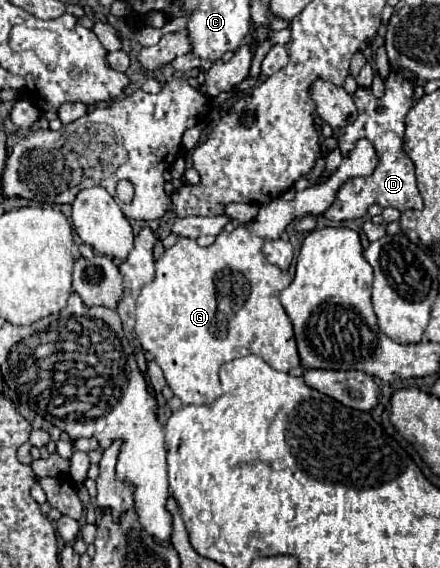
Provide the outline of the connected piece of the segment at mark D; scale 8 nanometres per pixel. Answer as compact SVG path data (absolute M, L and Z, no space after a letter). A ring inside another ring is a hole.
M390 73L384 79L384 97L376 99L370 91L370 87L360 87L354 91L354 101L358 105L358 119L352 125L338 127L334 129L334 137L338 139L338 149L342 157L346 157L354 147L358 139L368 139L378 155L378 165L372 175L368 177L354 177L348 179L336 193L334 203L322 213L322 217L330 221L348 221L348 219L360 219L366 215L370 205L380 205L380 207L396 207L398 211L406 209L420 209L422 207L422 197L416 187L416 177L414 177L414 163L402 149L402 139L405 132L405 118L408 109L414 103L414 85L406 79L402 79L396 73Z

